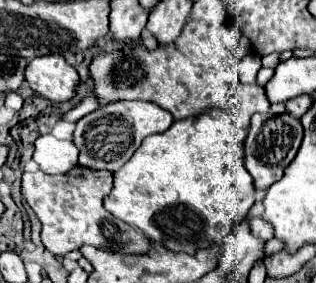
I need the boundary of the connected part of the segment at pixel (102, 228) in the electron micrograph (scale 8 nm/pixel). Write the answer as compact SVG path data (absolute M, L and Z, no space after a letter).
M28 167L22 175L22 197L24 201L34 209L36 217L42 223L42 243L44 247L58 257L64 257L66 253L80 249L82 245L92 247L104 247L112 253L128 253L128 255L148 255L152 251L152 245L142 233L124 221L112 217L104 205L102 199L112 189L112 173L110 171L96 171L86 167L70 169L62 175L48 175L42 169Z

